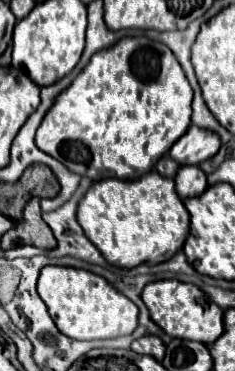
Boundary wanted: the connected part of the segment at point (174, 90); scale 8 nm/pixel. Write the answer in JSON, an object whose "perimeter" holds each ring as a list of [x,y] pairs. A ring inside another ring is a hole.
{"perimeter":[[[124,37],[114,47],[94,53],[86,69],[74,79],[74,83],[64,89],[50,111],[46,113],[42,125],[36,133],[36,145],[66,165],[72,173],[100,181],[106,177],[118,179],[138,179],[150,173],[170,145],[186,133],[192,117],[192,89],[182,73],[174,53],[166,49],[160,41],[148,37]]]}

